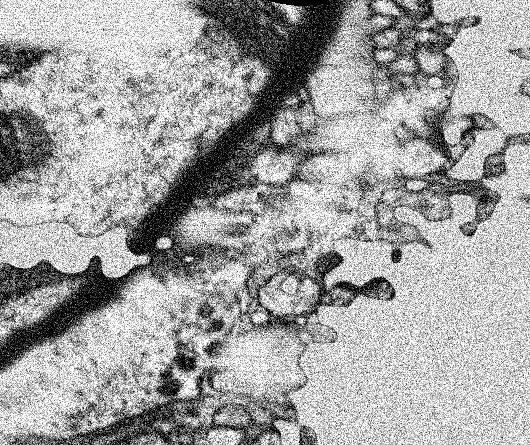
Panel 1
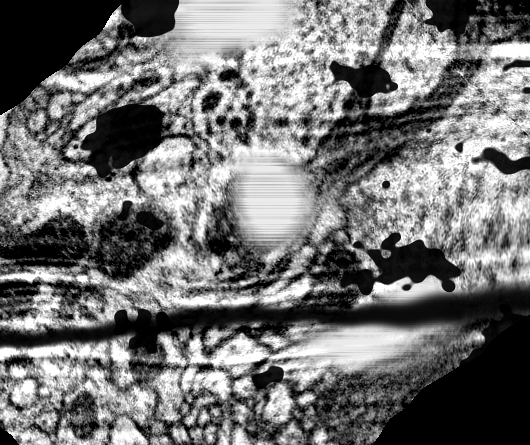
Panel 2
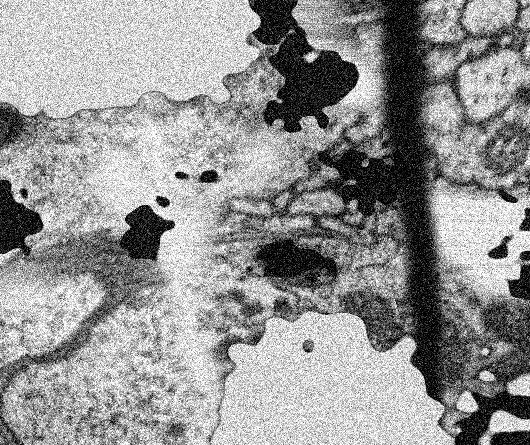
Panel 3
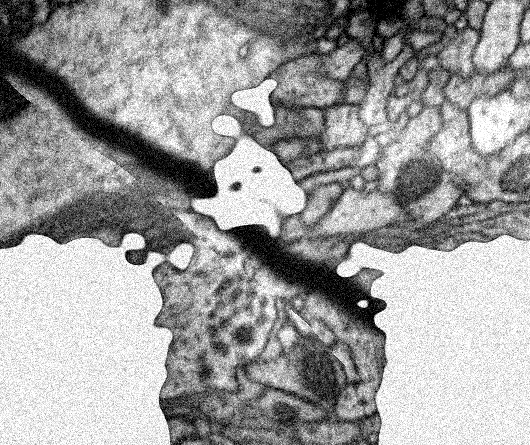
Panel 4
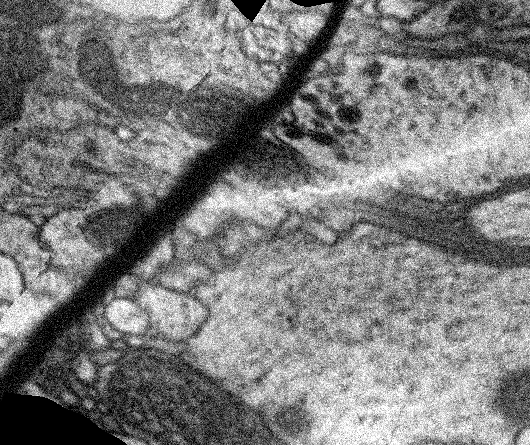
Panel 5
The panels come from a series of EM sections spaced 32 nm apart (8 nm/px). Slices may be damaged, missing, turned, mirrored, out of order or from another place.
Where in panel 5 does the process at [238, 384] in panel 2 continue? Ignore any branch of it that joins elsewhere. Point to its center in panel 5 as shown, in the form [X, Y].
[126, 285]

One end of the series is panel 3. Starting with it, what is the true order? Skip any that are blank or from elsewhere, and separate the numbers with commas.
3, 5, 4, 2, 1

